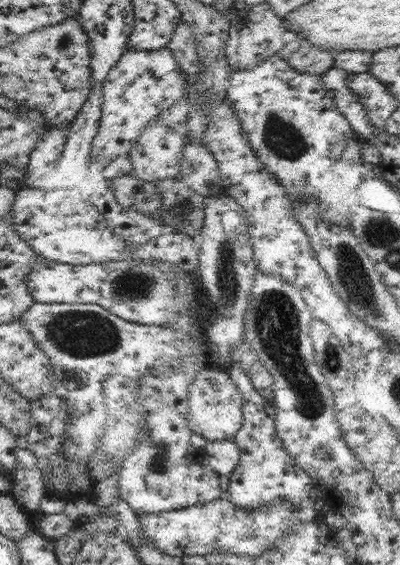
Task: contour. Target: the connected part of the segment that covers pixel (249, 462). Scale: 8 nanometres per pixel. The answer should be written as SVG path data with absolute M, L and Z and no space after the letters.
M244 357L237 359L235 366L229 371L231 379L242 393L243 419L241 429L233 440L236 445L239 445L241 461L231 476L224 481L225 490L229 492L229 500L246 511L267 507L281 500L289 500L294 509L299 509L303 505L303 499L309 497L313 483L307 477L307 473L295 465L291 455L285 451L283 441L277 437L275 413L271 411L271 407L267 413L267 406L271 401L270 399L265 401L263 396L253 388L251 378L247 377L241 368L243 359Z

